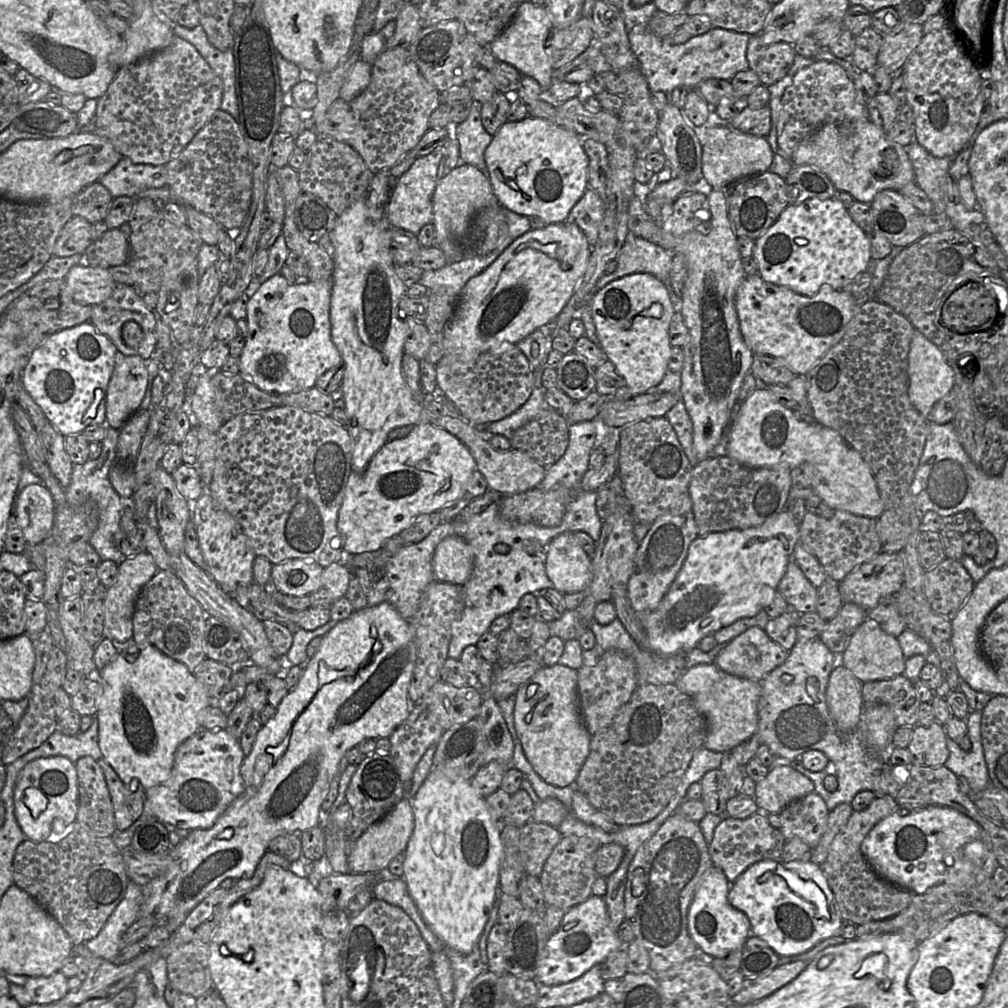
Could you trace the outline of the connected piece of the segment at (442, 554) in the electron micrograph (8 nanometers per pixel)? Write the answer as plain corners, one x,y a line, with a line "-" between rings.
458,536
444,538
433,555
435,580
463,585
473,570
474,556
471,547

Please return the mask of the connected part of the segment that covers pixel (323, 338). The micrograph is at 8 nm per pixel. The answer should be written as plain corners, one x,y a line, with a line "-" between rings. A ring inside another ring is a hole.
281,274
262,283
247,304
248,335
240,355
240,374
259,389
282,395
311,389
326,371
340,367
342,357
331,337
332,280
290,285

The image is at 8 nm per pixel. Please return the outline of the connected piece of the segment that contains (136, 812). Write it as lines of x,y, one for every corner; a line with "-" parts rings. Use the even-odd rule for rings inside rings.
103,757
97,760
97,763
104,773
110,793
116,830
125,831
143,814
145,794
128,790
115,770

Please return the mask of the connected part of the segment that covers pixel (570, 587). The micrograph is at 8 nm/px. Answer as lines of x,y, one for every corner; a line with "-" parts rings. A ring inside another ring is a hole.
573,532
558,535
547,546
546,573
556,590
562,594
584,592
589,586
593,571
591,557
579,545

